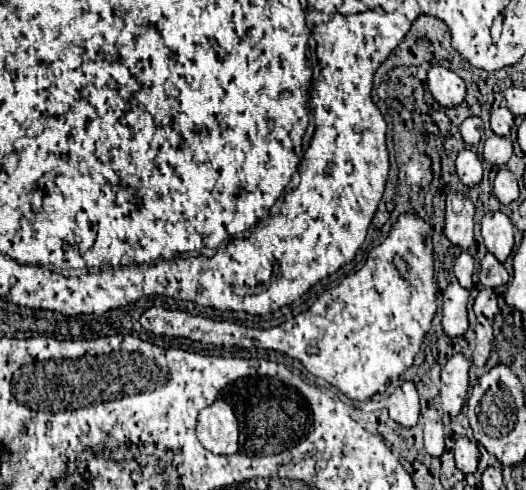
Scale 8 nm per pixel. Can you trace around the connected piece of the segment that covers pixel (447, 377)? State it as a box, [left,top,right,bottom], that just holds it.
[441,354,469,416]

